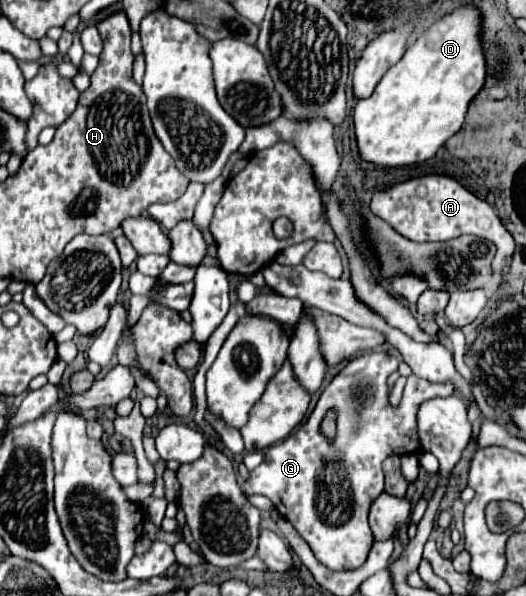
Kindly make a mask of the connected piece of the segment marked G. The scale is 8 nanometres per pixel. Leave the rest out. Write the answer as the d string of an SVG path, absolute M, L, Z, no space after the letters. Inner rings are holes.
M363 353L357 359L349 361L349 365L345 365L323 389L319 403L315 405L307 423L301 429L297 429L291 437L269 447L265 451L263 465L249 471L249 479L243 485L243 493L247 497L251 495L269 497L275 509L281 513L281 517L287 519L299 531L299 535L311 545L315 557L333 571L357 569L365 563L367 553L373 545L373 533L367 523L367 511L373 499L377 499L377 495L384 491L382 463L387 455L393 453L403 455L421 451L421 441L417 435L417 407L435 397L449 397L455 391L453 383L429 383L427 379L421 377L409 377L401 403L393 407L387 397L389 393L387 377L395 369L397 359L387 353ZM329 409L337 413L337 435L333 441L329 441L321 433L321 421Z

